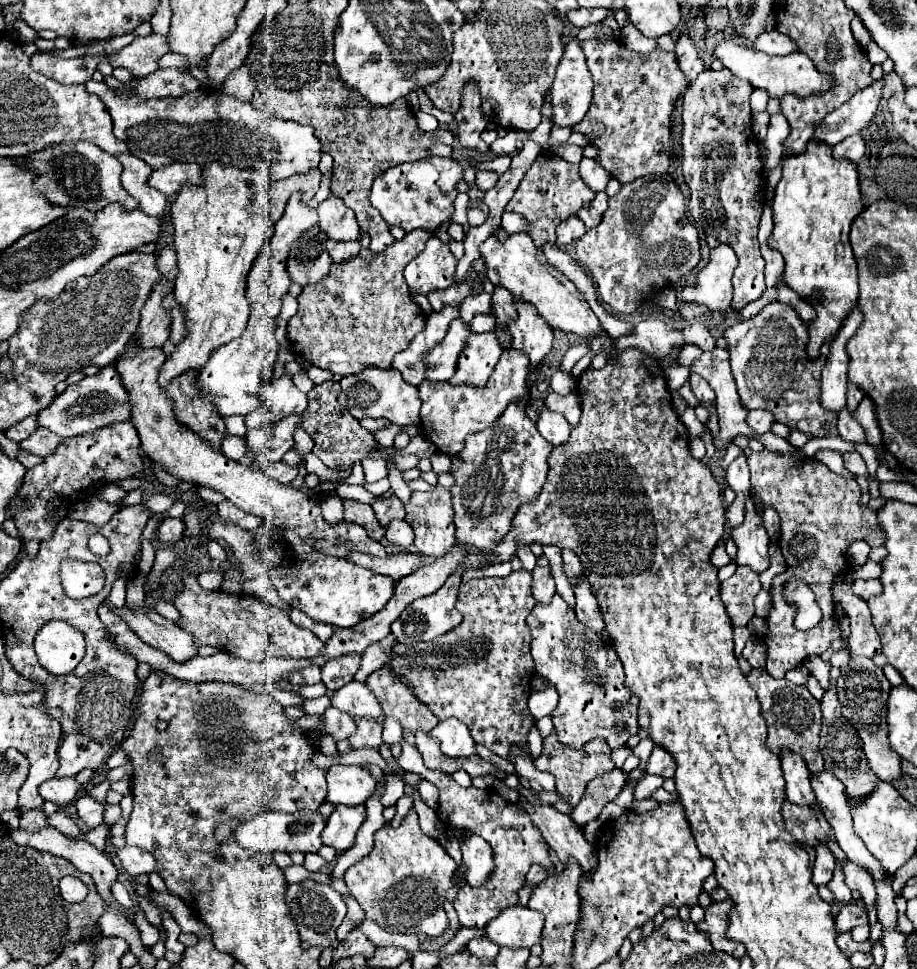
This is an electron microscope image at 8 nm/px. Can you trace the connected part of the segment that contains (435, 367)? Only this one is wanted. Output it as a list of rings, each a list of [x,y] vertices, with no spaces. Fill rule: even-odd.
[[[454,319],[448,327],[446,337],[424,355],[426,379],[432,383],[448,381],[454,375],[456,359],[464,347],[464,339],[470,335],[470,325],[464,325],[462,319]]]

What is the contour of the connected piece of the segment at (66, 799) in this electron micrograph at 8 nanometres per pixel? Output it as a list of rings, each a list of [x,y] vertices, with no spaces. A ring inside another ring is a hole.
[[[68,777],[68,779],[44,781],[38,791],[40,791],[44,801],[52,801],[58,807],[64,807],[64,805],[68,805],[68,803],[72,803],[76,799],[78,789],[80,789],[78,781],[74,777]]]

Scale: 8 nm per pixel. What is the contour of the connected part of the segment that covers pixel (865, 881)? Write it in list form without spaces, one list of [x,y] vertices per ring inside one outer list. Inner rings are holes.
[[[846,861],[842,863],[844,875],[846,875],[846,885],[852,887],[852,891],[860,891],[862,893],[862,901],[866,905],[874,905],[876,903],[876,887],[872,883],[872,877],[868,875],[868,871],[860,871],[860,867],[856,867],[854,863]]]

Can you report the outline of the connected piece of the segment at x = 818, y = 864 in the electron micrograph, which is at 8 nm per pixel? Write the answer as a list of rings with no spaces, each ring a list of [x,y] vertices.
[[[818,845],[816,861],[814,861],[814,869],[812,869],[812,881],[816,885],[826,885],[832,879],[832,871],[834,871],[834,855],[830,853],[830,849],[826,845]]]

